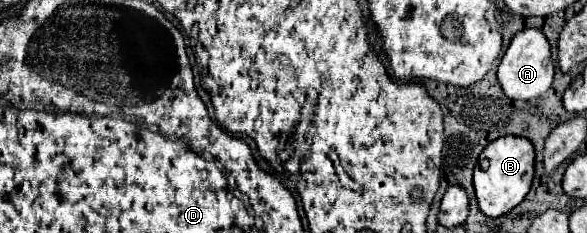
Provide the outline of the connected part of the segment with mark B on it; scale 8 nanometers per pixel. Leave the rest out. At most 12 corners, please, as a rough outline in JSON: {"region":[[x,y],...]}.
{"region":[[500,137],[474,167],[478,207],[514,209],[534,181],[534,145]]}

